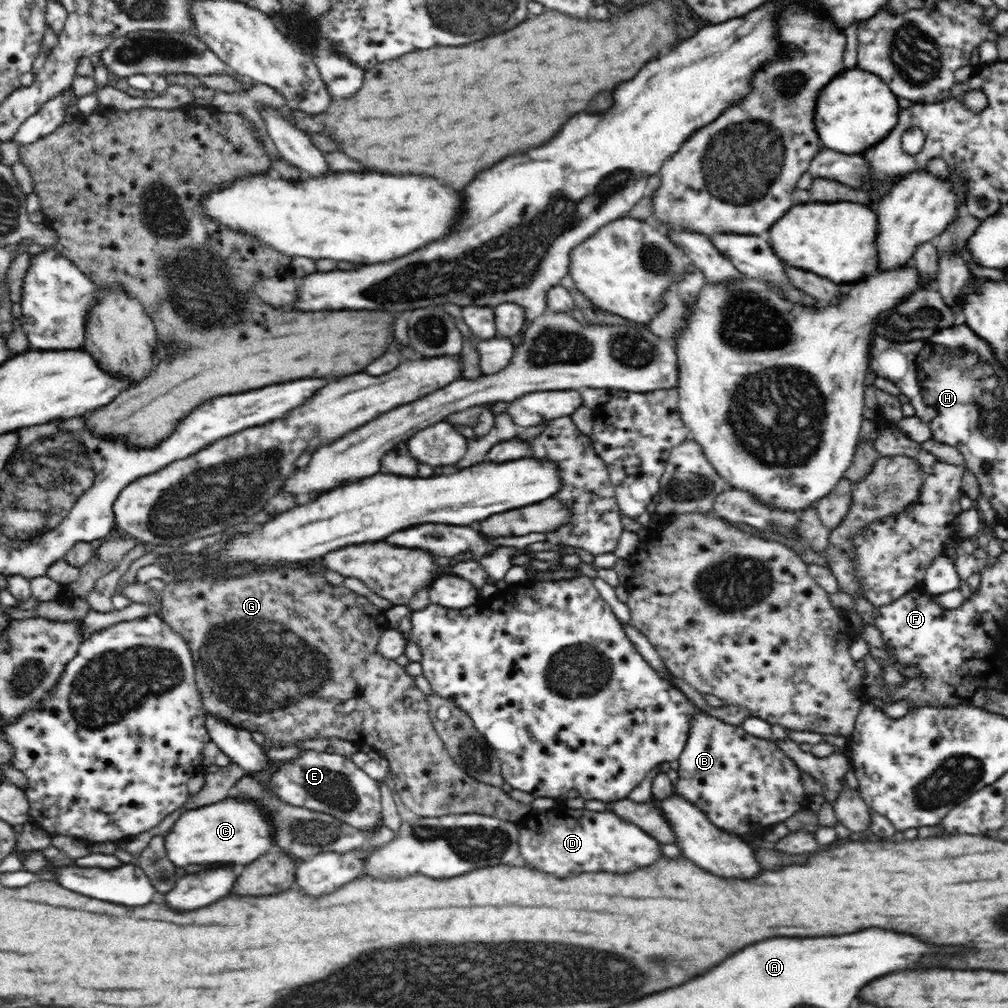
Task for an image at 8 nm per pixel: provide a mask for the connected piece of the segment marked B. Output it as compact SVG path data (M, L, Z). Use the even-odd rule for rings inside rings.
M697 708L694 716L691 716L687 742L678 762L675 794L704 812L714 827L739 837L752 832L758 826L784 822L794 812L802 810L802 802L804 798L808 798L800 777L801 768L775 742L750 735L742 725L726 724Z

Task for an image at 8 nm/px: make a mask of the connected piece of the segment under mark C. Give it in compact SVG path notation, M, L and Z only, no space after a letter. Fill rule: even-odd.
M228 797L220 802L202 805L200 808L188 809L176 820L169 833L166 834L166 854L176 866L188 864L250 864L258 856L270 850L266 844L266 832L274 828L268 824L264 816L254 816L248 806L259 806L253 800Z

